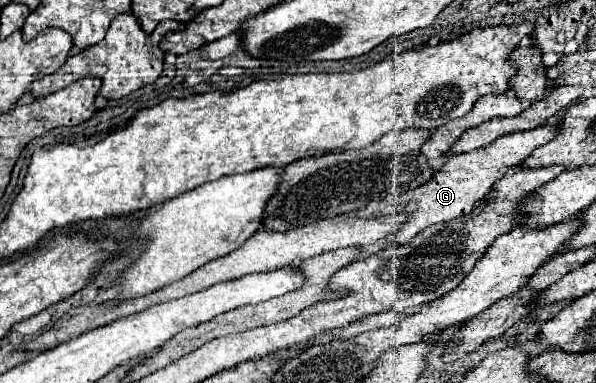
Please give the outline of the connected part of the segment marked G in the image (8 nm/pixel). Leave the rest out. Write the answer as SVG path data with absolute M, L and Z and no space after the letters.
M554 125L554 127L538 127L534 131L504 135L504 137L498 137L494 143L480 147L476 151L454 155L442 165L440 171L436 171L432 175L432 179L426 185L420 185L418 189L404 193L404 197L400 195L400 197L386 197L380 201L372 201L364 209L354 213L354 217L358 217L358 219L386 219L392 213L404 213L408 219L406 219L404 227L396 235L390 237L390 241L396 245L410 243L412 237L416 237L420 231L424 231L426 227L430 227L434 223L446 223L446 221L452 221L456 217L468 215L472 211L472 207L476 207L482 199L486 199L488 191L492 189L492 185L498 179L502 179L508 171L516 169L536 147L540 147L548 139L552 139L556 135L556 129L558 127Z

